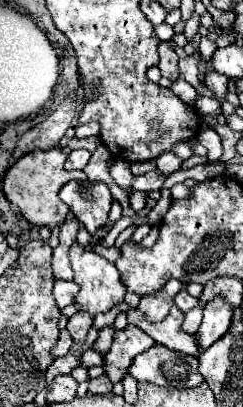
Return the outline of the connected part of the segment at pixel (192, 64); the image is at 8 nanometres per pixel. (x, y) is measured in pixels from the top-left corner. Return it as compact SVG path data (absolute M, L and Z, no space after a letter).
M197 48L189 58L179 60L179 72L181 72L181 76L197 90L197 94L219 100L219 98L213 96L213 92L199 80L199 62L201 62L201 54L199 54L199 48Z

